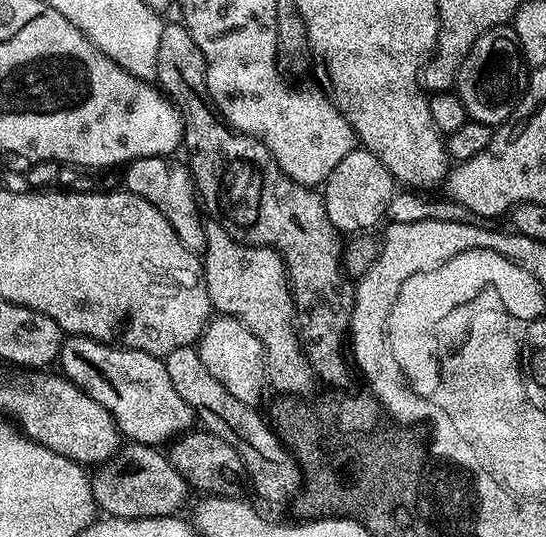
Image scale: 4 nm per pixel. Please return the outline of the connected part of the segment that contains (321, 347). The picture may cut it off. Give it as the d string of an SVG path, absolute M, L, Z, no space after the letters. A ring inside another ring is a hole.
M165 22L162 38L158 40L155 82L179 108L180 119L184 122L182 149L192 149L202 143L214 143L218 147L232 149L232 155L226 157L222 163L222 171L220 171L218 185L216 185L216 195L214 195L214 207L210 208L207 214L215 222L222 224L226 233L230 233L232 238L239 243L250 243L253 247L272 247L280 252L288 270L288 281L292 284L292 302L296 304L294 322L296 334L300 337L300 346L303 347L312 371L321 384L329 383L332 386L329 388L344 389L346 388L344 386L351 381L352 375L354 376L349 356L345 351L348 326L352 320L354 287L342 274L341 232L337 231L330 217L326 217L324 197L319 190L295 183L290 176L282 173L282 169L276 164L274 157L266 149L266 145L262 145L254 137L243 135L224 122L220 112L212 106L208 90L200 84L200 78L205 73L206 65L202 57L202 49L198 49L194 37L190 37L183 22Z

